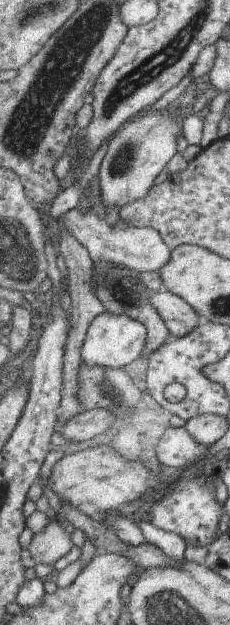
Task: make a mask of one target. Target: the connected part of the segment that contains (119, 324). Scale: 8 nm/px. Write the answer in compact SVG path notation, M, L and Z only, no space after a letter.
M104 312L93 320L89 328L89 335L83 347L82 356L87 365L102 365L112 369L121 369L140 356L145 356L148 348L149 327L145 322L135 319L129 314Z

